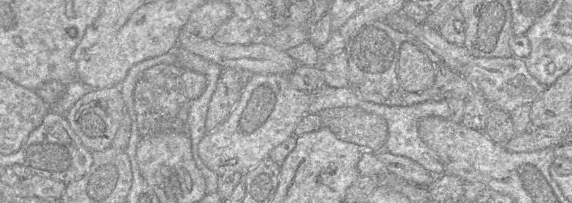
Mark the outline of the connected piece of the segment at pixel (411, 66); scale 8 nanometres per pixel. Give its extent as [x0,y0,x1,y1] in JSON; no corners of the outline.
[396,42,434,92]

